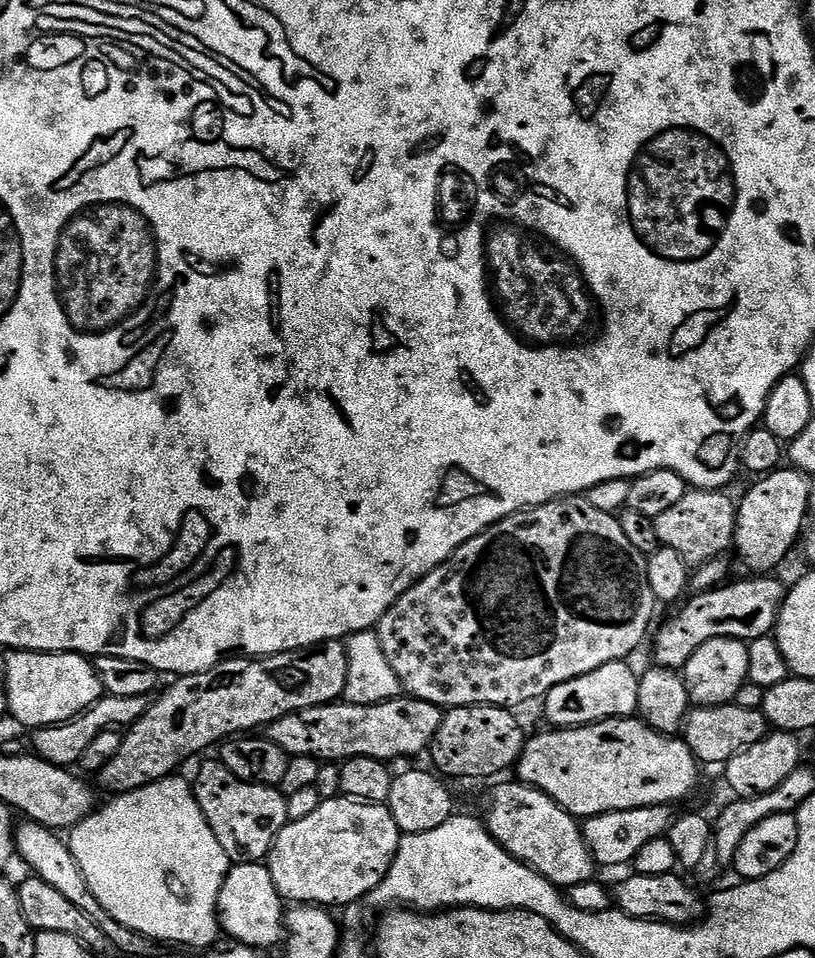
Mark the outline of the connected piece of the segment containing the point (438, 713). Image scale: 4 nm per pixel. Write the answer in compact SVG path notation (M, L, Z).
M397 698L370 706L337 702L291 712L267 725L266 736L289 757L313 756L321 762L343 762L355 756L365 756L393 762L399 756L427 753L443 717L444 712L438 705L411 698Z

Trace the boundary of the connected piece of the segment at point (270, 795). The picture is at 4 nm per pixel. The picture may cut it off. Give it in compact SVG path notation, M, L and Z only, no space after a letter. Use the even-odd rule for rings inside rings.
M219 759L208 760L196 772L196 780L191 781L192 792L196 796L198 806L202 806L202 814L206 814L206 822L210 822L210 830L214 830L214 838L222 842L222 850L226 850L229 861L236 864L255 864L263 861L272 851L272 844L278 834L288 823L288 801L279 787L271 788L261 784L242 782Z

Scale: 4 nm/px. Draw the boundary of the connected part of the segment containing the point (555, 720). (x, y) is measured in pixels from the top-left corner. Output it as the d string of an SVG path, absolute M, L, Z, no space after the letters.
M615 660L606 666L598 666L598 670L590 670L590 674L582 674L570 682L554 686L554 690L542 697L544 716L552 723L549 725L556 730L581 728L584 724L597 724L603 720L635 717L640 676L630 665L623 660Z

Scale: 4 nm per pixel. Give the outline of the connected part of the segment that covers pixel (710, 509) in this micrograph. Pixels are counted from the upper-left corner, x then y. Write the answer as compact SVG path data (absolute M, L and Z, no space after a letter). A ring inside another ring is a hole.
M697 488L689 490L683 498L670 506L670 510L658 514L655 521L657 538L663 547L682 554L689 566L699 566L711 560L721 559L724 551L733 547L736 539L736 509L735 499L728 497L724 490L709 490Z

